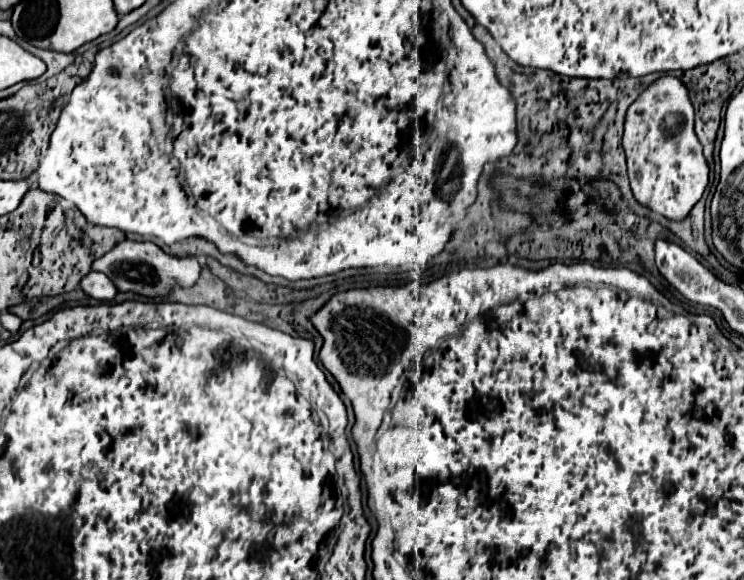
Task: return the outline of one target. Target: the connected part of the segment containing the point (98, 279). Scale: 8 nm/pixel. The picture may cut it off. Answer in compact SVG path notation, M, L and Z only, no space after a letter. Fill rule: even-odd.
M99 272L87 274L81 280L81 288L87 292L87 296L91 296L95 300L103 300L103 302L115 300L115 296L119 292L115 288L115 284L111 284L111 278L107 278L105 274L99 274Z

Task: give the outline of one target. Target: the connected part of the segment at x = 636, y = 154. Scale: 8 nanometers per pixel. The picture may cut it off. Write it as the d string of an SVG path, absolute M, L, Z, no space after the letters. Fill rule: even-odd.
M659 78L629 106L623 148L635 200L669 220L685 220L709 184L709 164L693 132L687 88L677 78Z

